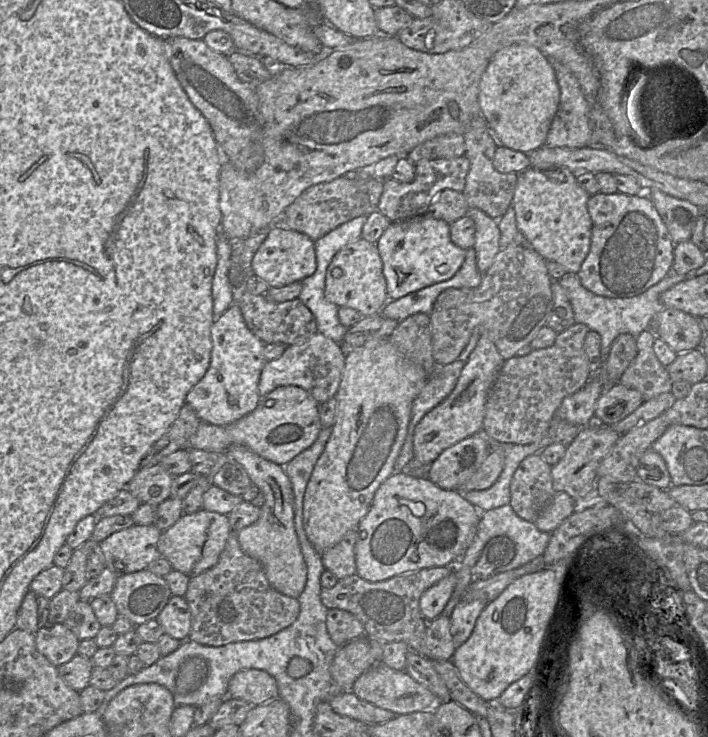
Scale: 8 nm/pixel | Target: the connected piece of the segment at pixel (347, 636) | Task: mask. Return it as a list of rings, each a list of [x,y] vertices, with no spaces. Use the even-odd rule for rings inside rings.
[[[329,609],[326,627],[330,638],[338,647],[365,636],[365,629],[361,622],[345,610]]]

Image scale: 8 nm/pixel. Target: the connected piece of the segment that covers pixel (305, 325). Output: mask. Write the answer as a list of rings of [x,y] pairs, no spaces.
[[[245,292],[237,302],[249,330],[264,344],[283,343],[287,346],[302,344],[318,332],[314,314],[299,299],[273,302],[265,294]]]

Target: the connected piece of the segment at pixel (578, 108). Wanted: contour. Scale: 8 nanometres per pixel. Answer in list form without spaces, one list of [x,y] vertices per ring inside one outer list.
[[[551,60],[551,65],[556,73],[560,89],[560,101],[544,145],[566,148],[603,148],[598,143],[598,134],[596,130],[592,129],[592,123],[589,119],[592,106],[587,102],[577,78],[563,64]]]

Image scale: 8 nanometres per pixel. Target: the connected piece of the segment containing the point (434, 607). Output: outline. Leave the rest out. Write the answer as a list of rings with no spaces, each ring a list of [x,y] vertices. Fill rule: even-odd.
[[[455,572],[427,589],[420,597],[419,608],[422,616],[430,622],[440,616],[447,605],[456,585]]]

